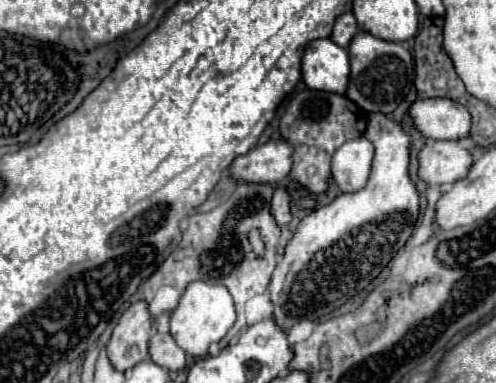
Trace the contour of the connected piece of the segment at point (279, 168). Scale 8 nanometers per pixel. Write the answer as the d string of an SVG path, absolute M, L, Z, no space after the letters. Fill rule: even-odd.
M283 139L253 147L247 155L235 157L229 173L235 181L281 183L291 171L291 145Z

